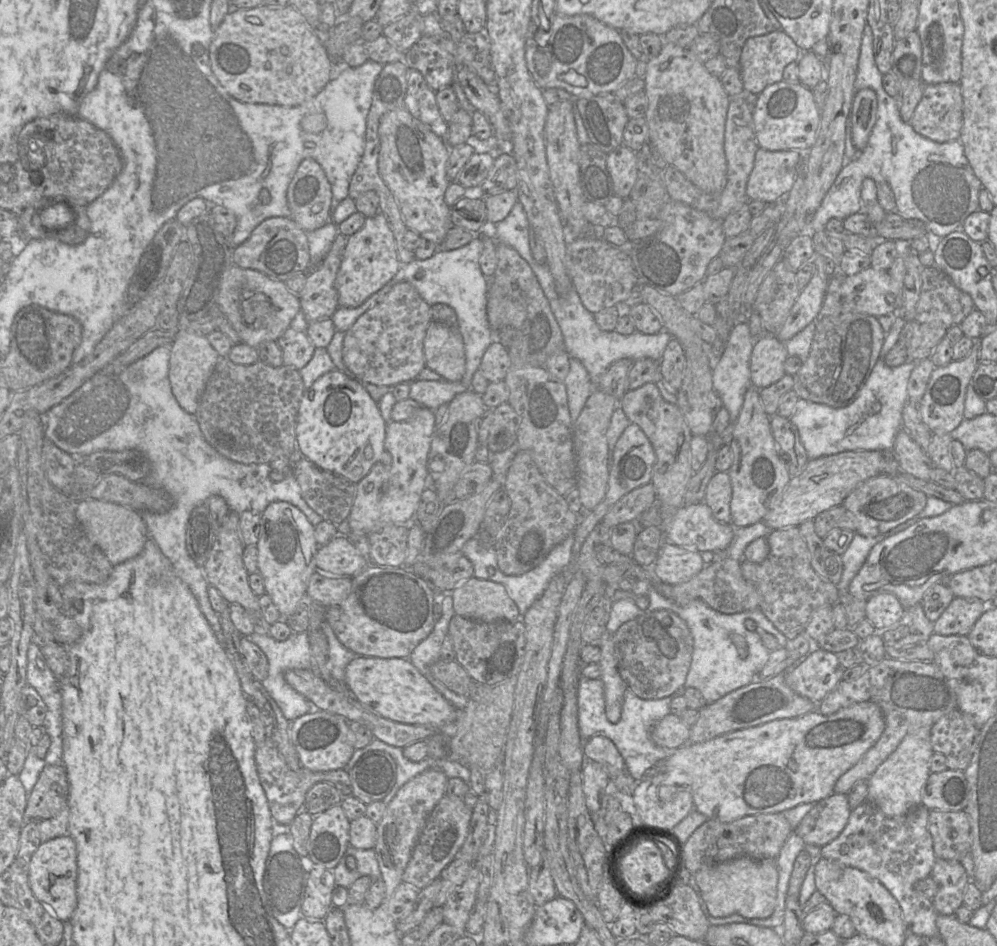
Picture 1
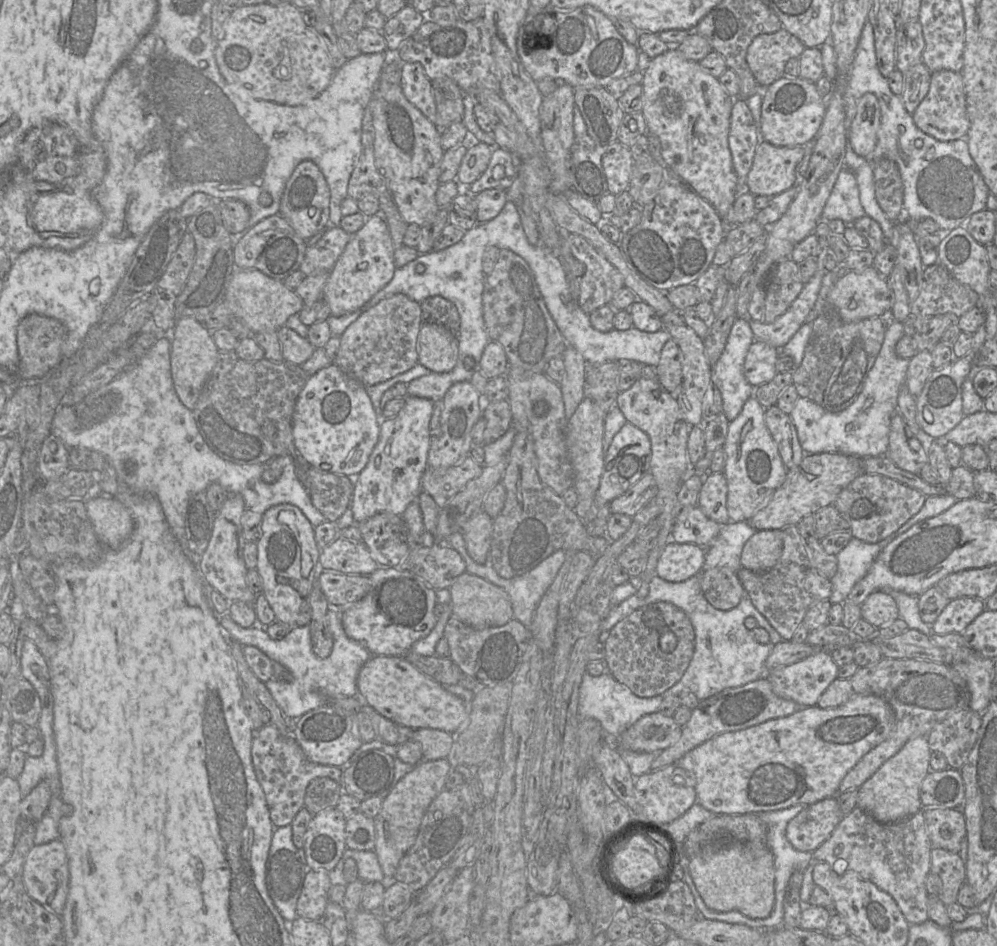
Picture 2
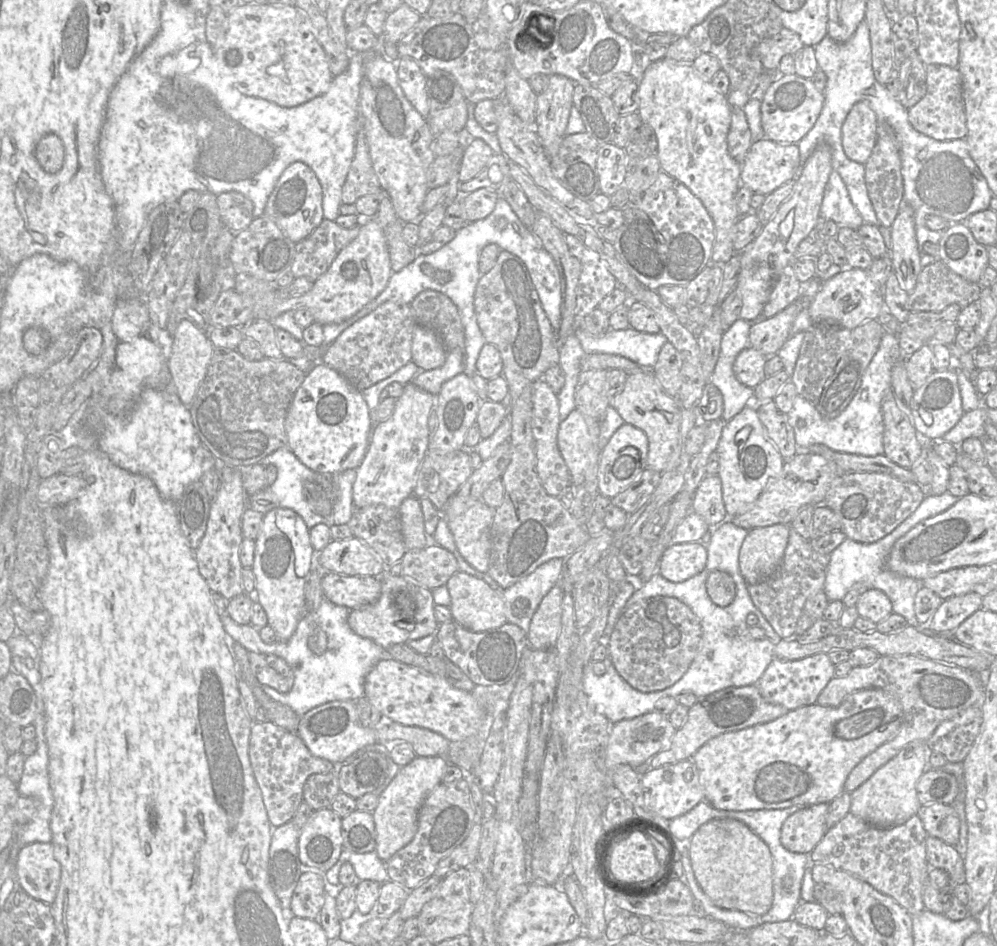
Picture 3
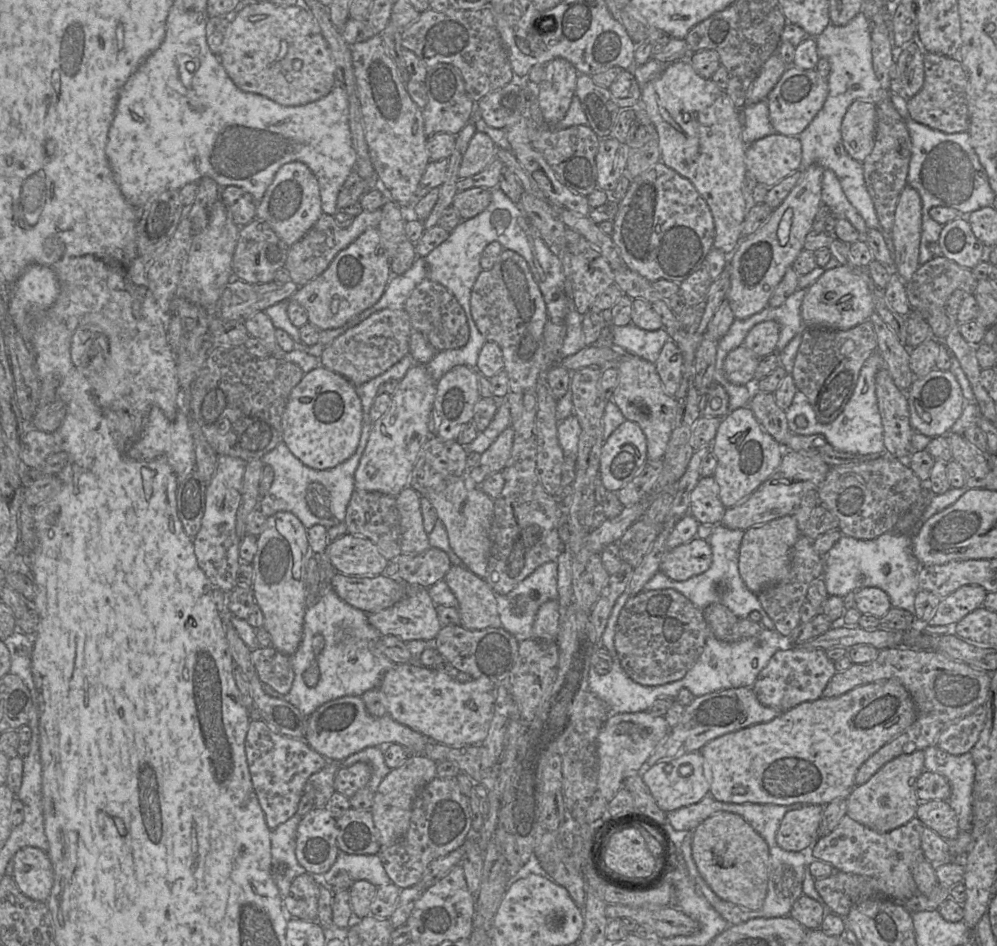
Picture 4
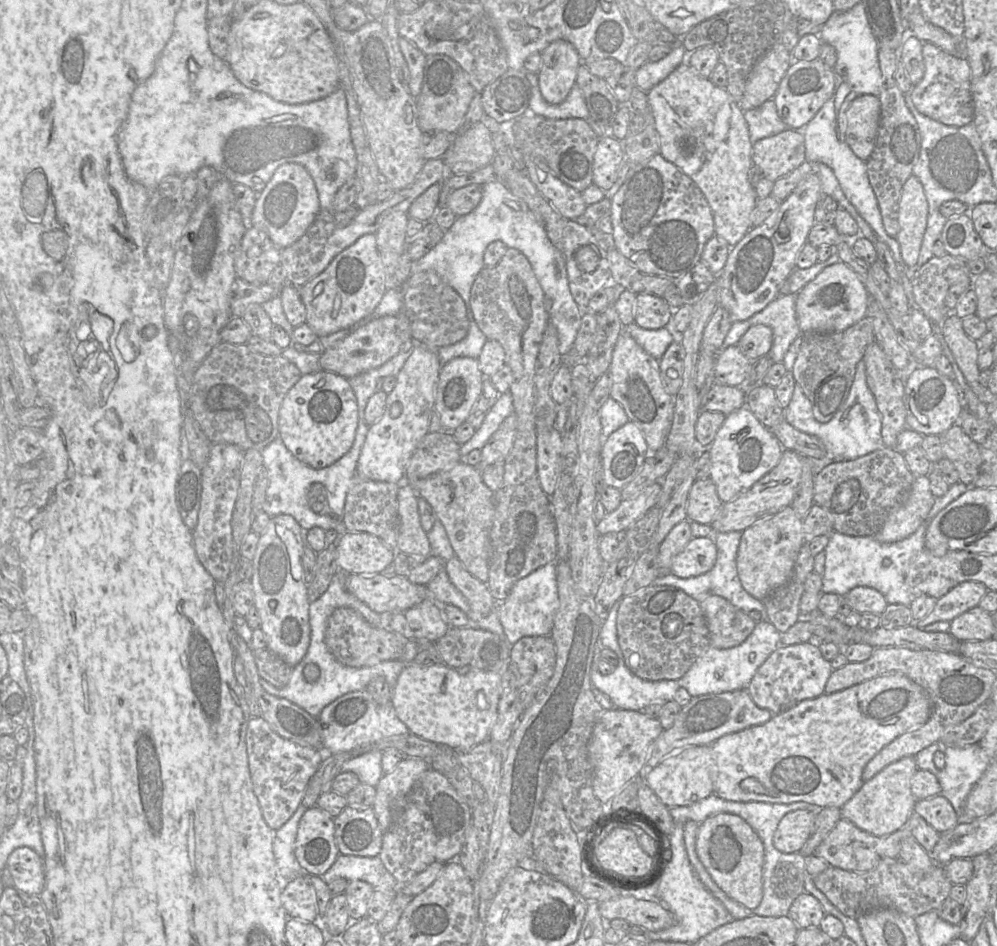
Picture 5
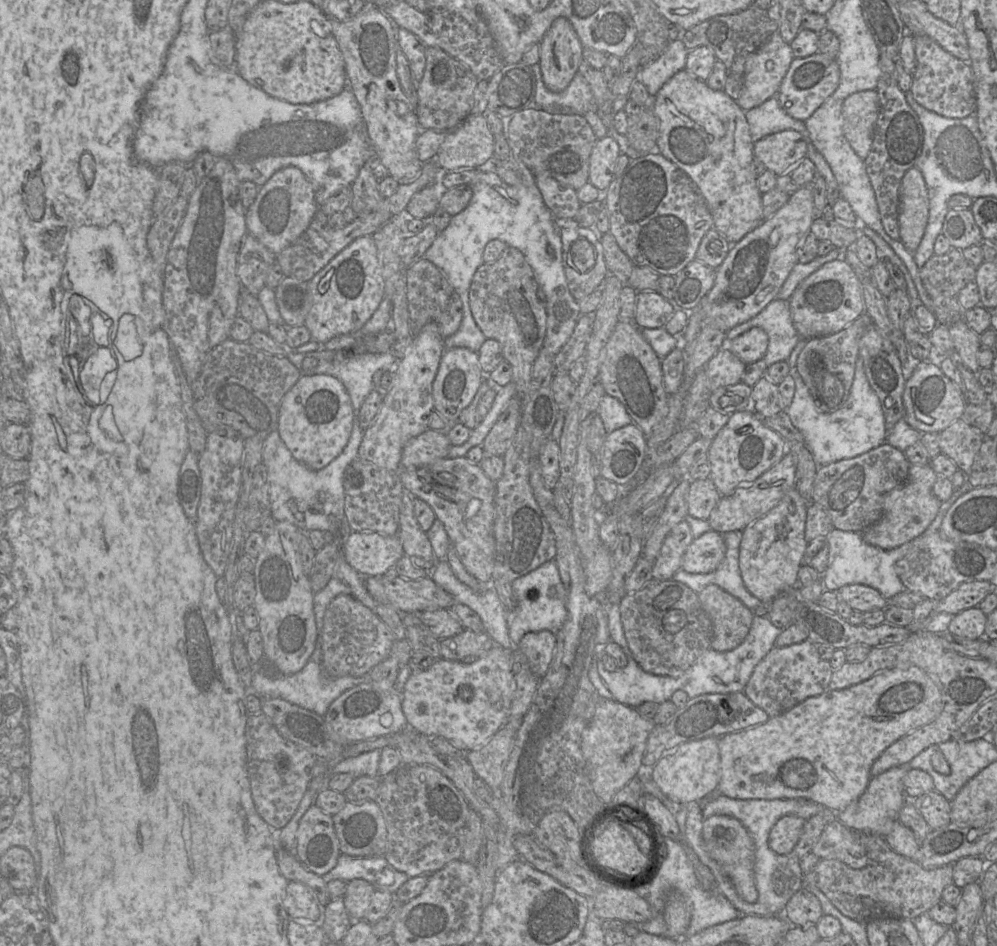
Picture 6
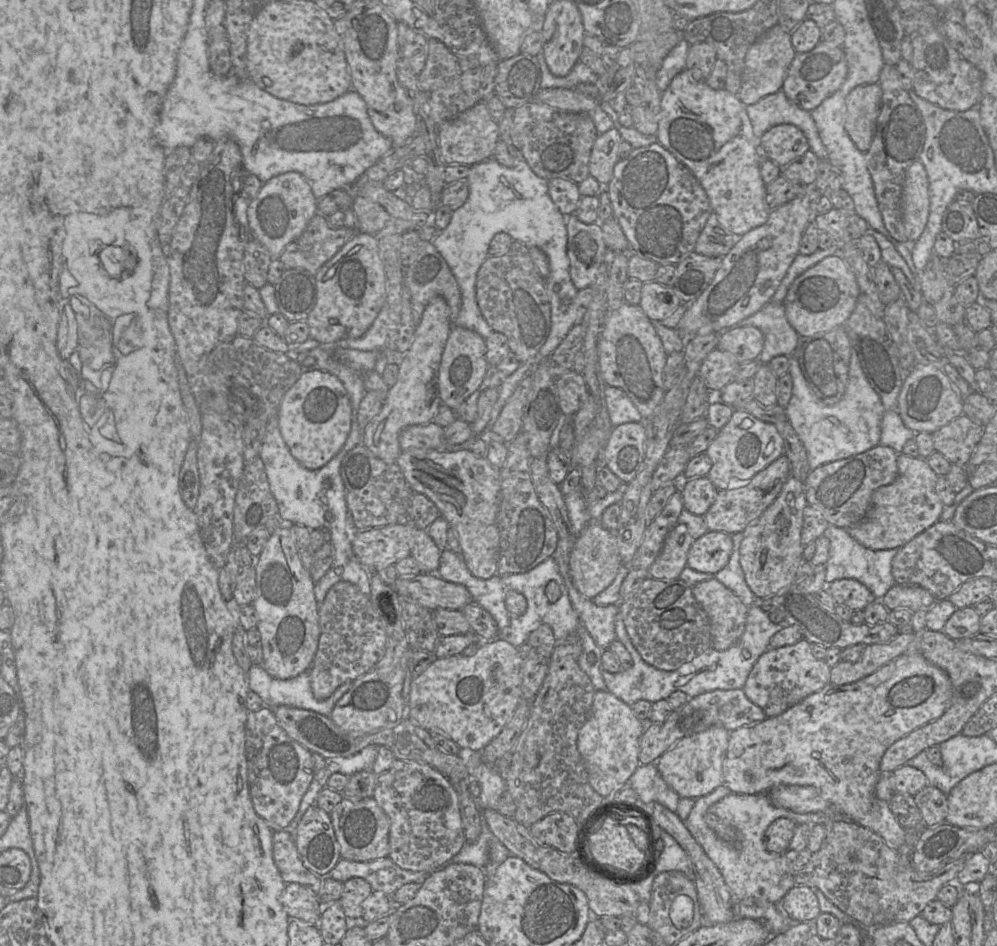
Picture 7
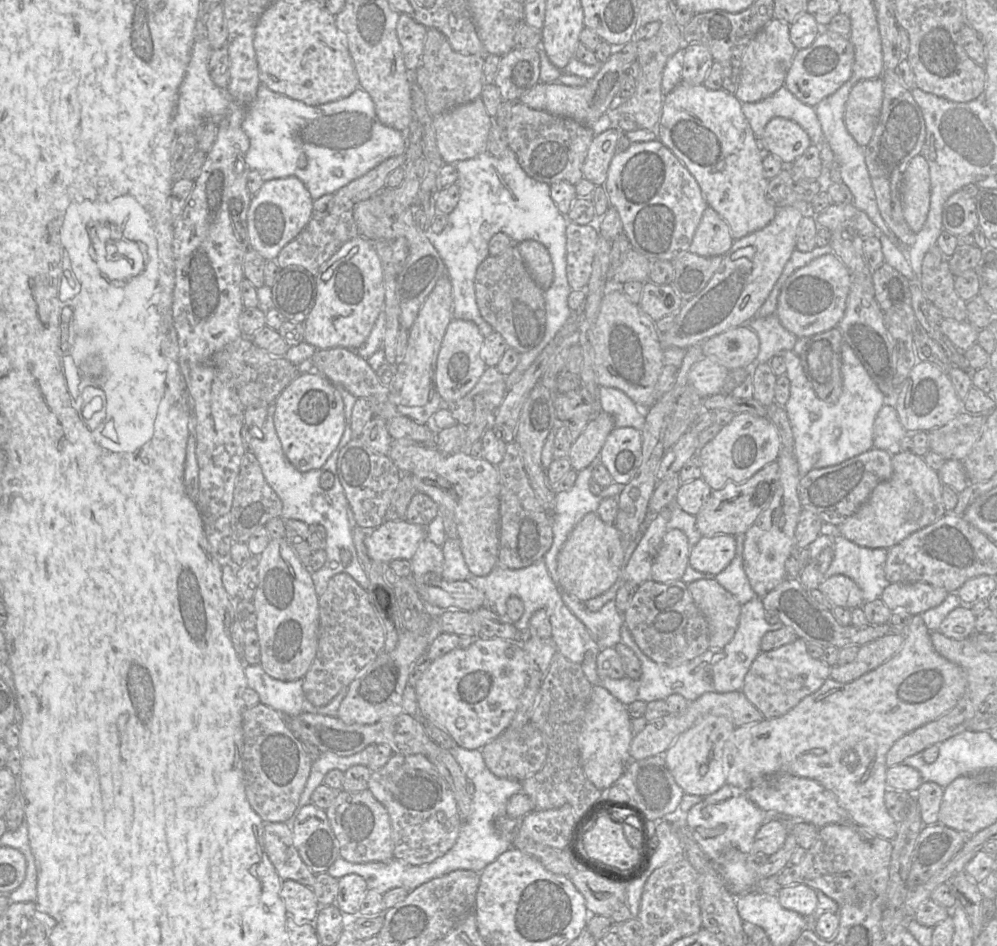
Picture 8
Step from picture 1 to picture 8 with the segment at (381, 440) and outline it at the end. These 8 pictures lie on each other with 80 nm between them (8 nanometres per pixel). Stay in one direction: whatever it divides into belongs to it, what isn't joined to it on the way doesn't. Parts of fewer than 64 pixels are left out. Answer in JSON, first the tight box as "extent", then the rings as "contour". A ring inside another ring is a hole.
{"extent":[274,372,345,469],"contour":[[[318,372],[300,373],[275,401],[274,426],[284,454],[296,469],[320,469],[337,448],[345,429],[341,394]]]}

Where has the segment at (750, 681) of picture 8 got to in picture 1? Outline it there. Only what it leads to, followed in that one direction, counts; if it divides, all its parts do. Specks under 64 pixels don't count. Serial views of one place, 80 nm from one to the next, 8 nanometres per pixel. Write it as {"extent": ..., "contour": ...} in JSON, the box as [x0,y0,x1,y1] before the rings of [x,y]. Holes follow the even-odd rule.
{"extent":[785,647,844,703],"contour":[[[815,647],[785,672],[786,684],[797,694],[820,703],[843,680],[844,668],[835,653]]]}

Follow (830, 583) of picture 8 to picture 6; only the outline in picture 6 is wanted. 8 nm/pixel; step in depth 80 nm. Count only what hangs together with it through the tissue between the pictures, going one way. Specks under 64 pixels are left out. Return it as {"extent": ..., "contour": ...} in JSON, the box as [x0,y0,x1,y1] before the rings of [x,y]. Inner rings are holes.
{"extent":[836,585,888,613],"contour":[[[846,585],[836,593],[840,601],[847,603],[853,611],[865,613],[874,610],[884,610],[888,606],[888,600],[876,589],[866,585]]]}

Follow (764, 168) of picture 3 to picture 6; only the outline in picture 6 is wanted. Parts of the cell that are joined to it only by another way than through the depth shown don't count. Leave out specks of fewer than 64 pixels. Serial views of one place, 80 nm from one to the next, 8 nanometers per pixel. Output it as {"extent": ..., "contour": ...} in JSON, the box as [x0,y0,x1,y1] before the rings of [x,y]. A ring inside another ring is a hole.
{"extent":[753,129,807,176],"contour":[[[787,129],[755,142],[753,154],[766,170],[780,176],[807,157],[807,143],[798,131]]]}

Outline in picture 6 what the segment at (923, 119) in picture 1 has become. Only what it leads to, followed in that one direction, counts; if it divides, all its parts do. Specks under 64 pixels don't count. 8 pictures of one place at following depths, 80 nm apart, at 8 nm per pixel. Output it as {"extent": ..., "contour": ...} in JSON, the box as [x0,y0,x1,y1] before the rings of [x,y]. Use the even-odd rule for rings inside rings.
{"extent":[910,35,977,118],"contour":[[[925,35],[914,36],[916,69],[910,91],[917,103],[947,118],[976,115],[977,95],[975,77],[970,63],[958,59],[935,40]]]}

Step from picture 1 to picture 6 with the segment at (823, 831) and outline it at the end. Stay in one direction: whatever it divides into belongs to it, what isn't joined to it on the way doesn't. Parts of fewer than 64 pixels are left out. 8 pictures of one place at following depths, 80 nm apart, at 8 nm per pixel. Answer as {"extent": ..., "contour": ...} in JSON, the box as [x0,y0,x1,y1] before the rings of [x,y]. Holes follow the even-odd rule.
{"extent":[769,815,805,854],"contour":[[[796,815],[782,816],[769,833],[769,847],[777,854],[789,854],[800,838],[805,821]]]}

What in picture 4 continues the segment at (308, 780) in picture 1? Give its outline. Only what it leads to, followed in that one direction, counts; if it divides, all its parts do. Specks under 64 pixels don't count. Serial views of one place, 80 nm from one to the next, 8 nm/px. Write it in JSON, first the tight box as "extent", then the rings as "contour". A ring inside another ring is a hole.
{"extent":[245,719,328,830],"contour":[[[262,719],[250,721],[245,752],[254,791],[271,830],[295,815],[306,781],[328,762],[305,740],[277,734]]]}

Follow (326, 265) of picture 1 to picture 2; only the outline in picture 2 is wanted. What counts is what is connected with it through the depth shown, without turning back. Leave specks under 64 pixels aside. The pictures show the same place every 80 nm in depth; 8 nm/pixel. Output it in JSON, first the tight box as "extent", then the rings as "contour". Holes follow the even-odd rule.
{"extent":[294,274,331,326],"contour":[[[329,274],[306,276],[294,290],[303,300],[299,317],[306,326],[326,320],[331,315],[330,307],[324,298],[324,286],[328,277]]]}

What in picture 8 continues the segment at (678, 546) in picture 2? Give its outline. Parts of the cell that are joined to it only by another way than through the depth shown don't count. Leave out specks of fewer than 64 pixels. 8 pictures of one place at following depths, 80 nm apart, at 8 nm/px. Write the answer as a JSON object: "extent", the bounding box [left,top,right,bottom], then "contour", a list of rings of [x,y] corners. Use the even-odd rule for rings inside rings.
{"extent":[689,535,736,575],"contour":[[[734,535],[703,536],[690,550],[689,565],[701,573],[716,575],[724,570],[736,553]]]}

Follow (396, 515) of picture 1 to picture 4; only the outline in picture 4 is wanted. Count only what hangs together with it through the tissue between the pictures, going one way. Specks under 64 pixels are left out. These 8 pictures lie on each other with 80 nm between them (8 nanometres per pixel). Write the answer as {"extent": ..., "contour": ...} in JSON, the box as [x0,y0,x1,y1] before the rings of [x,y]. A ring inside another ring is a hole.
{"extent":[355,363,436,496],"contour":[[[415,363],[399,381],[397,388],[391,395],[391,404],[384,416],[373,422],[370,436],[359,465],[355,472],[355,488],[364,491],[378,491],[384,494],[397,496],[405,487],[409,486],[409,480],[417,457],[430,438],[428,421],[434,408],[436,396],[436,381],[427,371],[426,365]]]}

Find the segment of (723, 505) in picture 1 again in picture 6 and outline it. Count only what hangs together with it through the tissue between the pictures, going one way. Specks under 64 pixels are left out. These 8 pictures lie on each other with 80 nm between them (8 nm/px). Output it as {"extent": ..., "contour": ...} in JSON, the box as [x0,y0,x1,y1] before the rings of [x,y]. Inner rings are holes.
{"extent":[687,478,721,520],"contour":[[[710,478],[691,480],[687,497],[688,515],[708,520],[721,499],[721,494]]]}

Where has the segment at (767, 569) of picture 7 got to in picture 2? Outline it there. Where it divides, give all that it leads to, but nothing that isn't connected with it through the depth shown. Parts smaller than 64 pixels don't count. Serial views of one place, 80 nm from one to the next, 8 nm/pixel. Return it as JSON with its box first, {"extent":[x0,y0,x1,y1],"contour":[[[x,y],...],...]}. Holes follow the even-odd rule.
{"extent":[741,529,782,572],"contour":[[[782,529],[757,530],[743,547],[741,567],[754,572],[767,571],[777,563],[782,549]]]}

